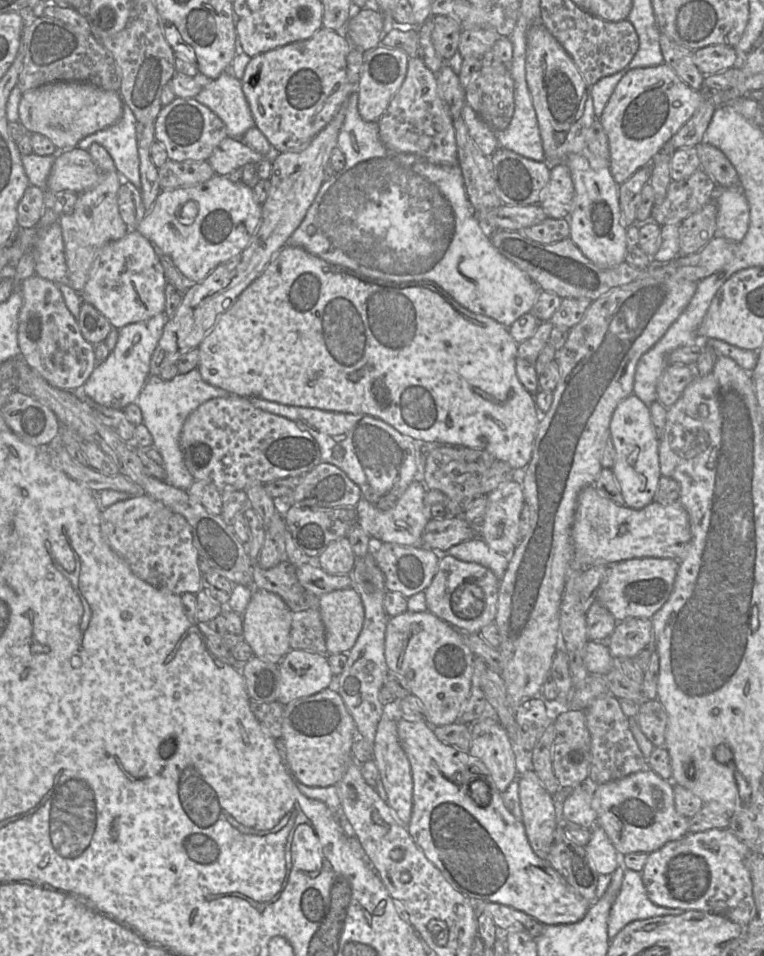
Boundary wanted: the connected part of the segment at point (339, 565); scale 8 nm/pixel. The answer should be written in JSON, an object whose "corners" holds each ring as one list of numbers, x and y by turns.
{"corners":[[342,537,331,542,314,561,330,575,349,575,356,559,348,538]]}

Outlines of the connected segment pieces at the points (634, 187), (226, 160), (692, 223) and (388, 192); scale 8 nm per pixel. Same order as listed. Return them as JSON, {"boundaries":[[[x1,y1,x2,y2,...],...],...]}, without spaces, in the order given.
{"boundaries":[[[649,163,638,169,629,179,618,186,622,221,626,228,637,222,636,212,641,190,650,181,651,173,651,163]],[[226,137,215,147,207,162,216,175,227,176,245,164,258,164,263,158,262,154,243,143,241,139]],[[712,198,679,225,679,255,686,256,704,247,716,232,717,206]],[[353,90,348,98,348,106,343,125,340,129,337,147,345,157,345,165,331,179,323,182,303,221,289,238,287,245,301,247,322,260,351,269,363,276,394,283,409,281,433,282,447,292,457,303,467,310,490,317,509,328,522,315,531,312,541,289,512,261,503,256,492,244,489,232,478,220,477,212,471,206,459,164,454,166,435,165,422,157,409,153,389,151,379,137,378,122,364,121,358,112,358,92]]]}

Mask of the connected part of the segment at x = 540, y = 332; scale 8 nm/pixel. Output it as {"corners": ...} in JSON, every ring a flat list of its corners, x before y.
{"corners":[[550,321,540,322,530,338,518,343,516,374,525,389,532,395,539,391,538,375,535,370,536,361,548,343,553,327]]}

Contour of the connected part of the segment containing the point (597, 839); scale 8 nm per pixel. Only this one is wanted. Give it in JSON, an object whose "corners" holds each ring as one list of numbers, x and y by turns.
{"corners":[[598,825,592,828,585,851,599,875,611,875,619,866,623,866,622,856,625,855,616,851,605,831]]}

